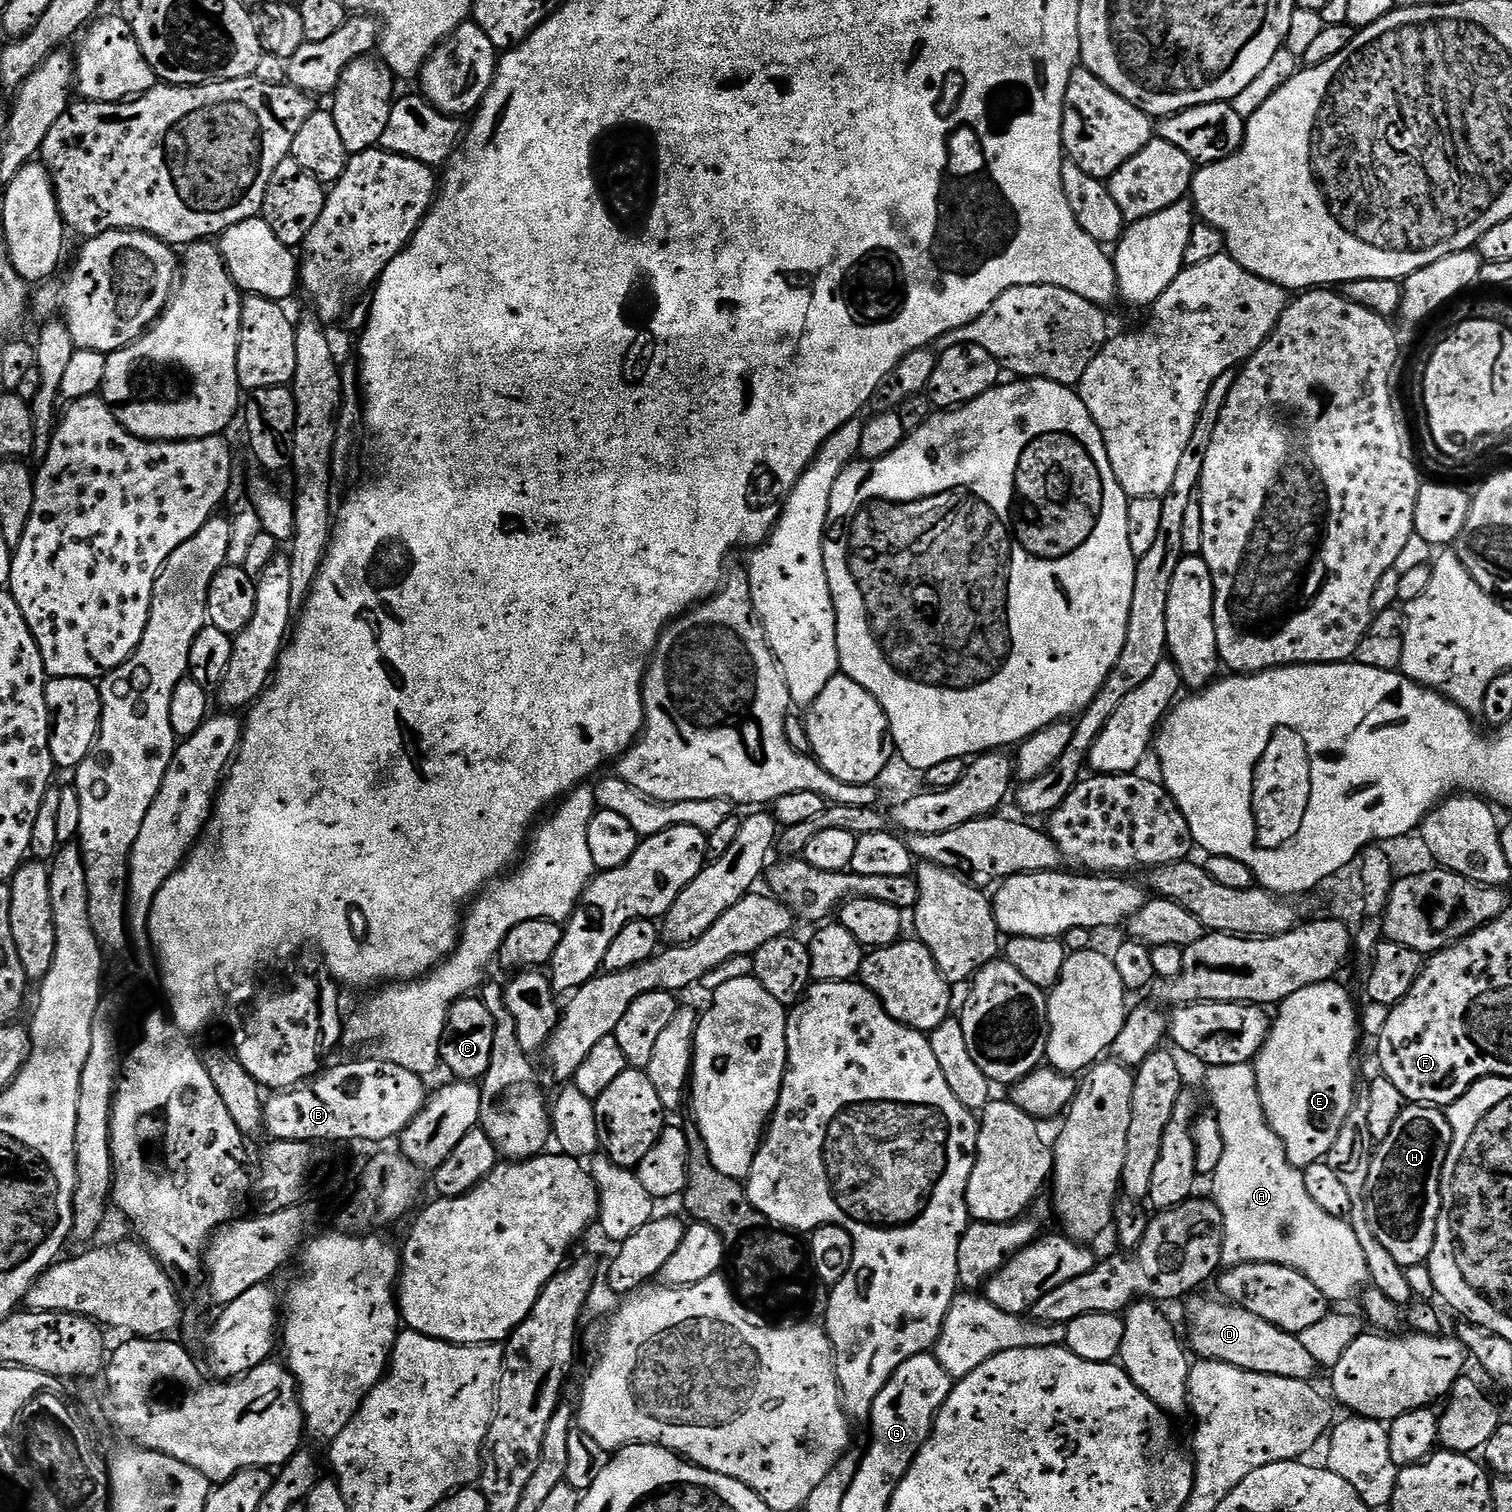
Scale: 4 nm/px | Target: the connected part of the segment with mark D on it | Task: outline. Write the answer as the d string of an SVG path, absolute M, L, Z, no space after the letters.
M1220 1298L1215 1299L1196 1300L1188 1308L1186 1344L1193 1353L1197 1352L1195 1355L1199 1359L1217 1360L1238 1366L1244 1372L1270 1374L1278 1378L1313 1379L1318 1365L1302 1347L1299 1335L1284 1332L1278 1326L1250 1314L1245 1308L1237 1308Z

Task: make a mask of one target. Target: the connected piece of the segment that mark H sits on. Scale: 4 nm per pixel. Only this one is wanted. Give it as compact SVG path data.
M1408 1104L1402 1114L1398 1114L1398 1122L1394 1122L1394 1130L1390 1130L1390 1134L1386 1134L1384 1140L1379 1141L1375 1145L1372 1161L1370 1162L1370 1178L1368 1179L1368 1189L1364 1192L1362 1201L1364 1206L1364 1216L1368 1220L1370 1230L1374 1230L1374 1238L1379 1247L1384 1247L1384 1252L1396 1264L1401 1264L1401 1269L1408 1269L1416 1265L1423 1265L1428 1259L1428 1255L1434 1250L1434 1238L1436 1237L1436 1227L1438 1226L1438 1214L1442 1207L1442 1182L1440 1179L1445 1179L1446 1168L1444 1172L1444 1163L1448 1160L1448 1147L1452 1144L1452 1131L1454 1125L1447 1115L1441 1109L1427 1104Z

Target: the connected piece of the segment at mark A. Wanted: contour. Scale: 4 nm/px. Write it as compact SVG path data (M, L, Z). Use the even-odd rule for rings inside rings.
M1251 1063L1239 1064L1238 1066L1214 1066L1205 1071L1204 1088L1208 1091L1208 1096L1212 1099L1211 1111L1220 1128L1222 1136L1222 1160L1218 1163L1216 1172L1210 1176L1212 1181L1212 1192L1210 1192L1211 1199L1216 1201L1218 1210L1224 1219L1224 1249L1222 1250L1221 1265L1228 1268L1237 1268L1239 1264L1285 1264L1288 1268L1298 1270L1310 1280L1318 1288L1322 1290L1322 1294L1329 1302L1336 1302L1336 1300L1348 1300L1351 1296L1359 1297L1365 1291L1368 1280L1368 1252L1358 1242L1358 1234L1354 1234L1351 1223L1347 1219L1339 1220L1330 1214L1326 1214L1324 1210L1319 1209L1318 1205L1312 1201L1310 1194L1306 1194L1306 1182L1304 1181L1304 1174L1301 1169L1295 1168L1294 1165L1286 1158L1284 1144L1274 1130L1268 1125L1268 1119L1264 1117L1264 1111L1260 1106L1260 1099L1258 1098L1258 1082L1256 1081L1256 1070Z

